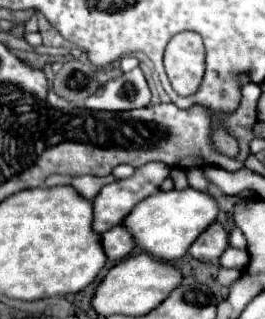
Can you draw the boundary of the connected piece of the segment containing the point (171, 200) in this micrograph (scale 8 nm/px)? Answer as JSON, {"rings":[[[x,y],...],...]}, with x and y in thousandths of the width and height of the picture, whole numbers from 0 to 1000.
{"rings":[[[709,583],[694,596],[634,596],[558,614],[491,665],[468,702],[491,715],[506,752],[543,790],[574,796],[596,815],[657,821],[709,790],[717,765],[755,740],[762,721],[815,696],[823,658],[823,633],[785,602],[755,602]]]}

